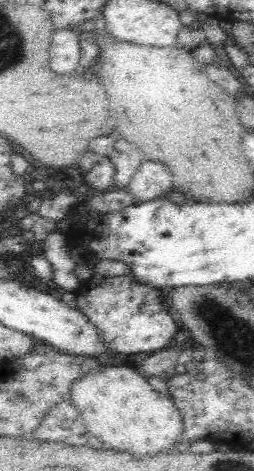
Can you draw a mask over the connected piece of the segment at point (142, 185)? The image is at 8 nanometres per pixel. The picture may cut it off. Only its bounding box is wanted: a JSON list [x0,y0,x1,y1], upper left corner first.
[129,160,173,202]

